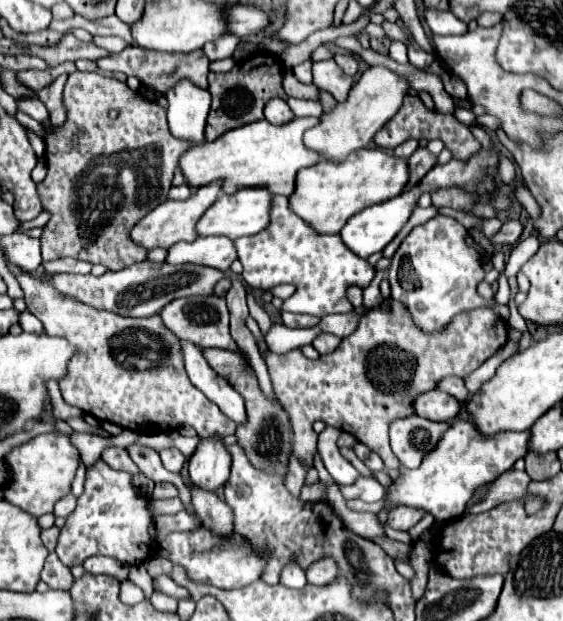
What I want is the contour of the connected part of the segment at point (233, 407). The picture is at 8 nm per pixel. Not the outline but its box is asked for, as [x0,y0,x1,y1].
[181,340,245,424]

